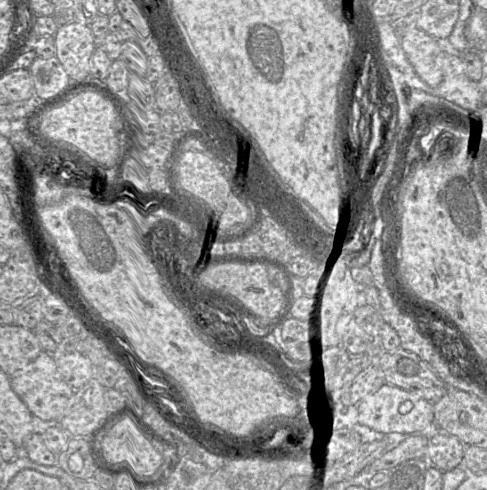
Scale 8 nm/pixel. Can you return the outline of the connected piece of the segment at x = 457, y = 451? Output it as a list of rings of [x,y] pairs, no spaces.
[[[439,432],[429,438],[426,460],[442,472],[451,471],[462,466],[465,449],[458,438]]]

